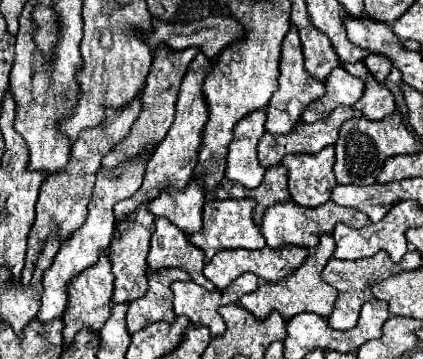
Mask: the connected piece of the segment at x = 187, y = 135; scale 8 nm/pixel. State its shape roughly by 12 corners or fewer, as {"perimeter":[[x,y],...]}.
{"perimeter":[[198,53],[180,85],[176,119],[146,165],[142,187],[114,205],[116,225],[138,205],[192,179],[206,123]]}

